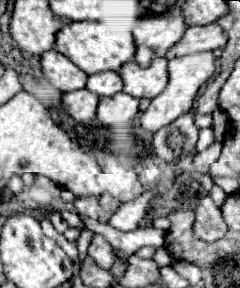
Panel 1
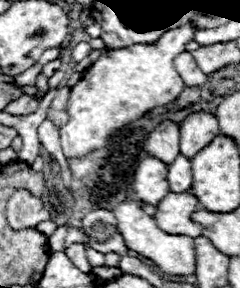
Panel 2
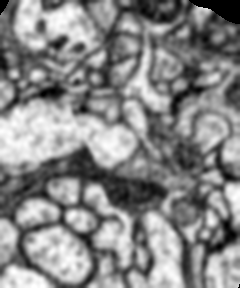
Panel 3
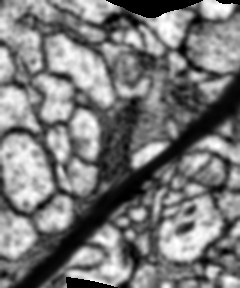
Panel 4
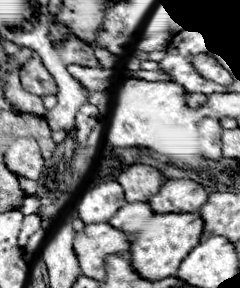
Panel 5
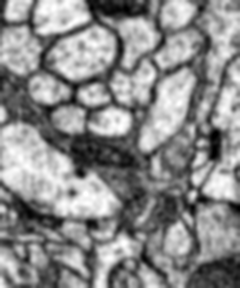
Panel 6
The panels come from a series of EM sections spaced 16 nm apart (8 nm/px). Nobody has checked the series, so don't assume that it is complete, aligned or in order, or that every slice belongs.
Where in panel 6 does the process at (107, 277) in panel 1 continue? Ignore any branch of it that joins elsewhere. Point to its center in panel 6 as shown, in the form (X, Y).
(69, 286)

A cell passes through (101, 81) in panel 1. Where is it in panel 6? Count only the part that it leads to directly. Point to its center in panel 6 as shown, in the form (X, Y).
(95, 94)

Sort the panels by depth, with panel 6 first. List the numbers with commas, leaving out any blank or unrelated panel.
6, 5, 4, 3, 2, 1

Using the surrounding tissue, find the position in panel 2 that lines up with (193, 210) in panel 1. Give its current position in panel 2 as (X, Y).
(41, 198)

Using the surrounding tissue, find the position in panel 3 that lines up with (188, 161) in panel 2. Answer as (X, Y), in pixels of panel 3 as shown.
(65, 220)

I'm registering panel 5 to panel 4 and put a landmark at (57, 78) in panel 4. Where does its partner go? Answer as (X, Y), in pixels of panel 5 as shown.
(78, 258)

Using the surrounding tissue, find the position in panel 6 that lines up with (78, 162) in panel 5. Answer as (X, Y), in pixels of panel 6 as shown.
(134, 205)

